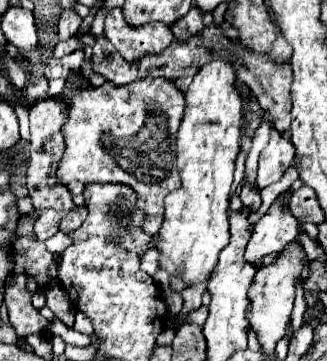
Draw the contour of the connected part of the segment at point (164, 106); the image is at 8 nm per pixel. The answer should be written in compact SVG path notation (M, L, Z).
M83 52L67 54L59 60L49 60L45 66L45 78L49 82L49 90L45 98L55 98L67 104L67 120L61 126L63 138L65 138L65 152L59 162L57 170L57 182L67 186L71 180L79 182L101 182L101 184L127 184L137 194L139 210L145 212L143 232L149 236L157 236L159 228L163 224L163 198L177 190L181 186L179 172L175 166L175 134L179 128L179 122L183 118L185 110L185 96L181 90L175 88L175 84L167 78L143 78L139 82L131 82L127 86L113 86L111 82L105 82L97 88L87 90L69 90L67 78L71 72L77 72L77 62L83 62Z

